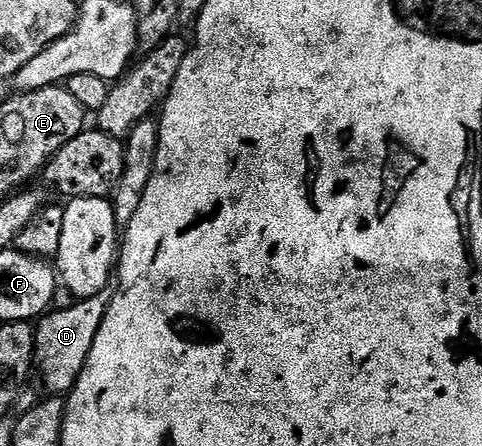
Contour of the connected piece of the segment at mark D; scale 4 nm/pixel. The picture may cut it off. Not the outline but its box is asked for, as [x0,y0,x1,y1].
[35,288,114,394]

